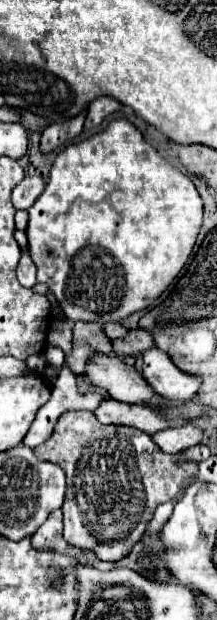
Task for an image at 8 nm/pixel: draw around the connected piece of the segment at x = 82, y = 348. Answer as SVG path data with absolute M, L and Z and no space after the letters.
M75 322L73 328L73 352L67 358L73 374L85 372L85 362L91 352L111 354L113 346L111 340L105 336L103 326L97 322Z

